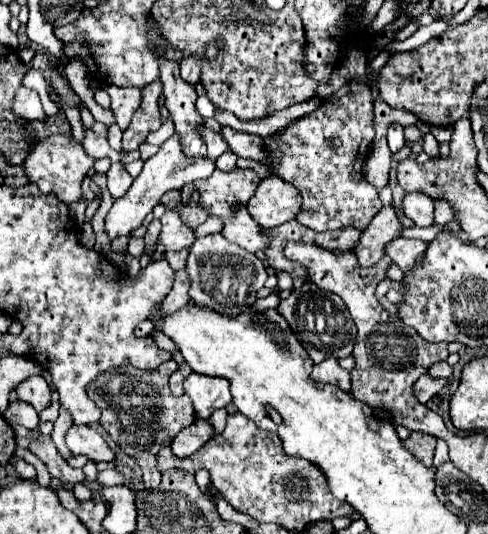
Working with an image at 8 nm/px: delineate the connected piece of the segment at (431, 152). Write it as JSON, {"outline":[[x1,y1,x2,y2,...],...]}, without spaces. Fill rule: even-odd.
{"outline":[[428,132,428,134,424,136,422,148,424,148,424,152,426,152,430,158,436,158,436,156,438,156,438,142,436,142,436,138,432,136,432,132]]}

